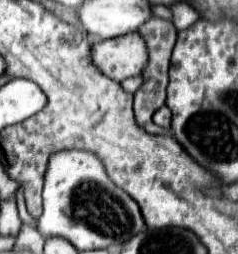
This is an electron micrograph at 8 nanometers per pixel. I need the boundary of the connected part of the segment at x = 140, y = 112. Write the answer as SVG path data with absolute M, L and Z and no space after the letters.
M149 19L141 29L139 33L145 37L147 41L147 47L149 47L149 65L147 65L147 71L143 73L143 87L135 93L135 119L139 123L139 127L143 127L147 133L151 135L171 135L169 129L163 129L163 127L157 127L151 117L153 113L165 105L165 91L167 91L167 83L169 83L169 59L171 59L171 51L173 51L173 45L175 45L175 39L177 39L177 29L165 21L165 19Z

